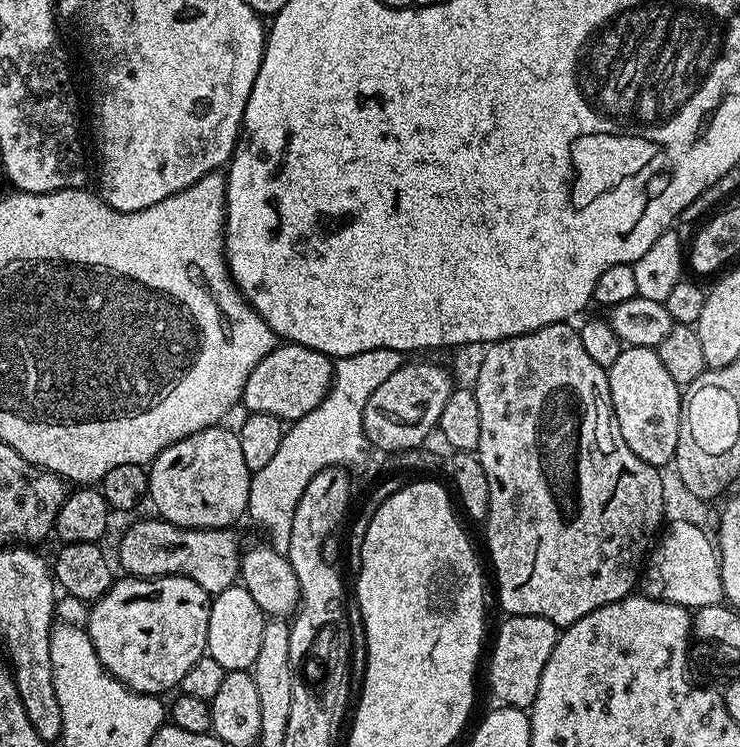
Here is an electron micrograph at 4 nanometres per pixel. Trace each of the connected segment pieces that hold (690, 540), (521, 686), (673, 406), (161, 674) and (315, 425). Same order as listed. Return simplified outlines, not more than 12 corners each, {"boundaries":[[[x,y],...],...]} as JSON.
{"boundaries":[[[668,522],[643,595],[697,610],[723,601],[719,553]],[[508,616],[488,660],[501,705],[531,709],[558,629]],[[657,349],[607,370],[622,438],[642,462],[675,461],[682,388]],[[185,576],[117,579],[86,631],[147,696],[208,650],[212,596]],[[339,357],[324,401],[252,473],[247,515],[287,553],[294,510],[327,468],[363,462],[362,410],[401,363]]]}

